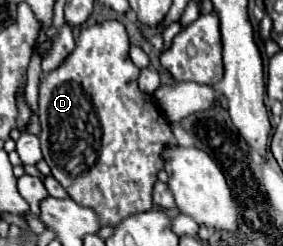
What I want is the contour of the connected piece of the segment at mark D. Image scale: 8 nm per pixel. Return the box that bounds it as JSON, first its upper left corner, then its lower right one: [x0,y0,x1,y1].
[40,21,178,227]

